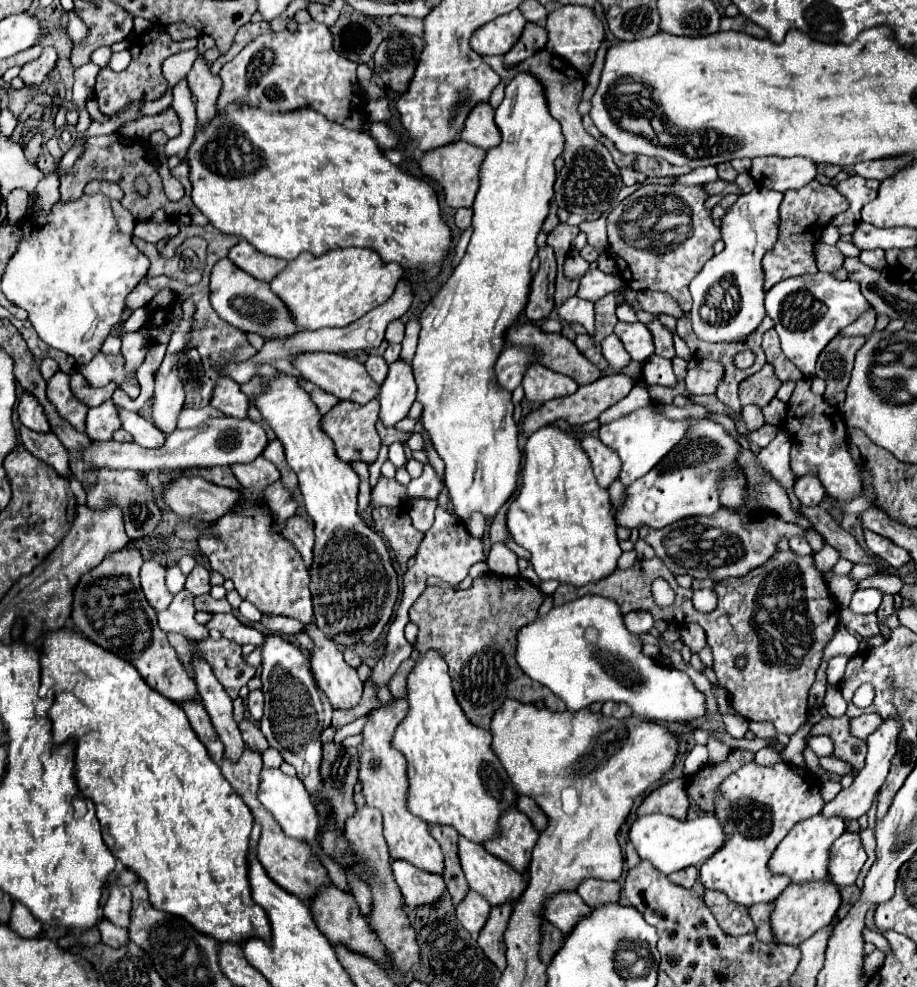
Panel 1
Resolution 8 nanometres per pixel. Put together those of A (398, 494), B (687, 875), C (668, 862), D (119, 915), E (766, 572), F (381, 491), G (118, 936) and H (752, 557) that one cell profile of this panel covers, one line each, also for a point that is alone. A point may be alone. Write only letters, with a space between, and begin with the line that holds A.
A F
B
C
D
E
G
H

